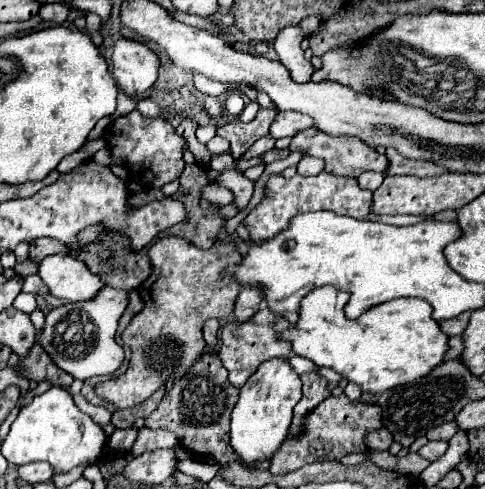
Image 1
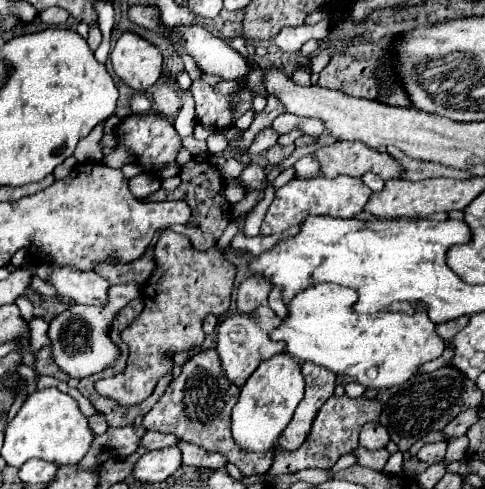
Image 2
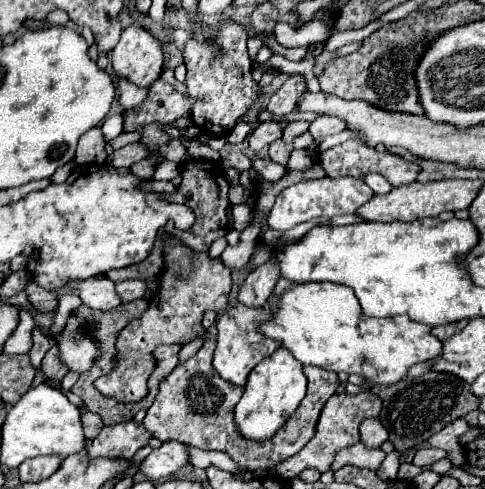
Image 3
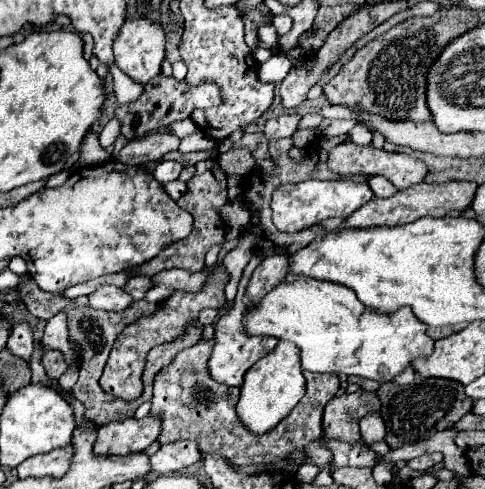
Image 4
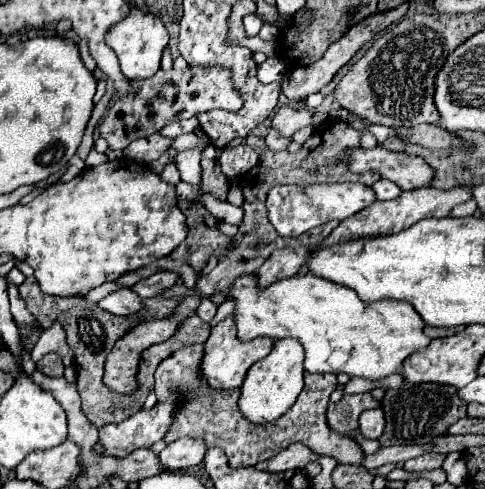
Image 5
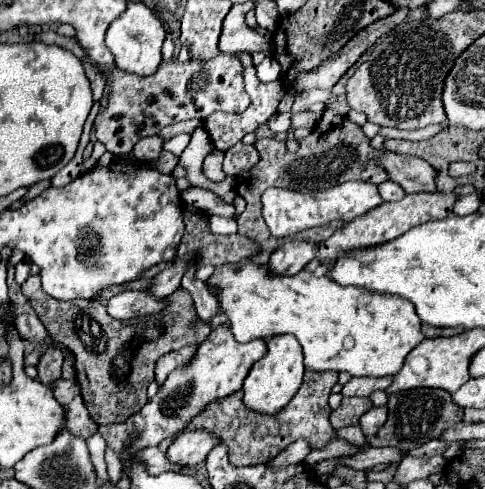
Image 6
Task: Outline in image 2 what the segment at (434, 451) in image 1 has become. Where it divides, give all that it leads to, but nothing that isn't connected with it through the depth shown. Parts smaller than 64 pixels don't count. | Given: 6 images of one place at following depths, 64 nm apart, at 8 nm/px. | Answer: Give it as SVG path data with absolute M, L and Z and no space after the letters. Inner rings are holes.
M434 442L434 444L422 446L416 458L422 460L422 462L428 462L428 464L436 464L444 458L444 454L446 454L446 444L444 442Z

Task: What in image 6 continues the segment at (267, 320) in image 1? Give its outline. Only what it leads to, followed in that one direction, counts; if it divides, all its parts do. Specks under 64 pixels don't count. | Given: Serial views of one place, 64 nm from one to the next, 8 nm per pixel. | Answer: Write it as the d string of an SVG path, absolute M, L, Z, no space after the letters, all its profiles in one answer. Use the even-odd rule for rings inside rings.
M222 324L210 332L210 336L198 346L196 356L192 356L192 360L188 364L184 364L184 368L176 368L176 372L172 372L166 378L166 382L158 388L156 396L152 396L140 412L132 414L122 424L100 426L98 432L104 436L106 444L110 444L114 448L114 452L118 452L118 454L124 448L124 440L128 436L132 436L132 432L136 432L138 438L130 452L138 452L148 446L158 446L164 438L174 438L176 434L180 434L190 424L192 416L202 412L202 408L206 408L214 400L226 398L226 396L234 394L236 390L240 390L250 368L264 354L266 354L264 340L252 340L252 342L240 344L234 340L230 326Z

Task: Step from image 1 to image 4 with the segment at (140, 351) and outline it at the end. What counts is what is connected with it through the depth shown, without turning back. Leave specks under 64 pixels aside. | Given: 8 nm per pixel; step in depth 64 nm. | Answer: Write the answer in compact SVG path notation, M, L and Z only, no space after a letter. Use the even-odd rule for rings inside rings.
M216 268L212 278L208 280L208 284L204 286L204 290L200 294L176 292L164 302L162 310L154 312L152 316L144 316L144 318L136 320L134 324L126 326L124 332L114 342L114 348L108 356L108 364L104 366L104 374L100 378L100 386L106 392L112 392L114 396L120 396L122 400L136 400L142 392L142 372L144 372L144 364L146 364L146 354L154 346L178 338L184 332L186 324L198 318L202 308L218 308L218 310L224 308L224 304L226 304L224 286L226 286L226 282L228 282L228 274L220 268Z

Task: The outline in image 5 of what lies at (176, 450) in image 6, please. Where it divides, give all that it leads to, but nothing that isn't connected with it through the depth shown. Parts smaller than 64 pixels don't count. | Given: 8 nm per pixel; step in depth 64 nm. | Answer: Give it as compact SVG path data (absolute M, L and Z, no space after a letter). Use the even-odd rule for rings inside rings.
M180 438L162 450L160 462L166 466L166 470L186 472L186 470L202 464L206 450L208 450L208 446L200 438Z

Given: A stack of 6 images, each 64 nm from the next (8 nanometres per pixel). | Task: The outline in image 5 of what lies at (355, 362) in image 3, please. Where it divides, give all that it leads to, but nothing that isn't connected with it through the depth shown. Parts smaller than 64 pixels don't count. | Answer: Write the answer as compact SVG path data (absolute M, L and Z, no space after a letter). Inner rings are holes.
M242 274L232 282L228 294L236 304L232 316L240 340L258 336L296 338L304 346L304 368L308 372L346 372L350 376L380 380L400 372L402 362L430 342L424 334L424 320L414 312L412 304L388 298L366 304L354 290L314 274L276 280L266 288L258 286L256 274ZM336 350L348 358L330 360Z

